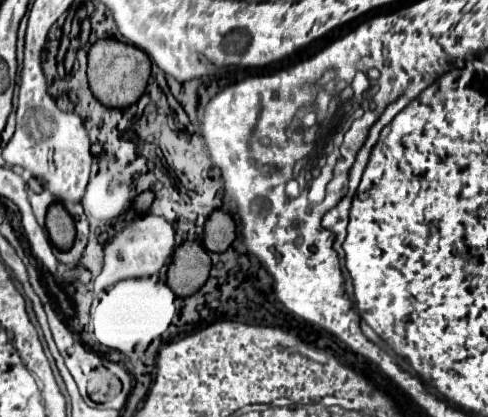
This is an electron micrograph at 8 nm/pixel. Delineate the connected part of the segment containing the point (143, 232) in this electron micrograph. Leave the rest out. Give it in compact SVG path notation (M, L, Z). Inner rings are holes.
M153 213L139 215L137 219L129 221L107 245L105 245L105 265L101 275L95 281L95 291L101 291L109 285L115 285L129 277L149 277L161 271L173 255L175 249L175 231L173 227Z

